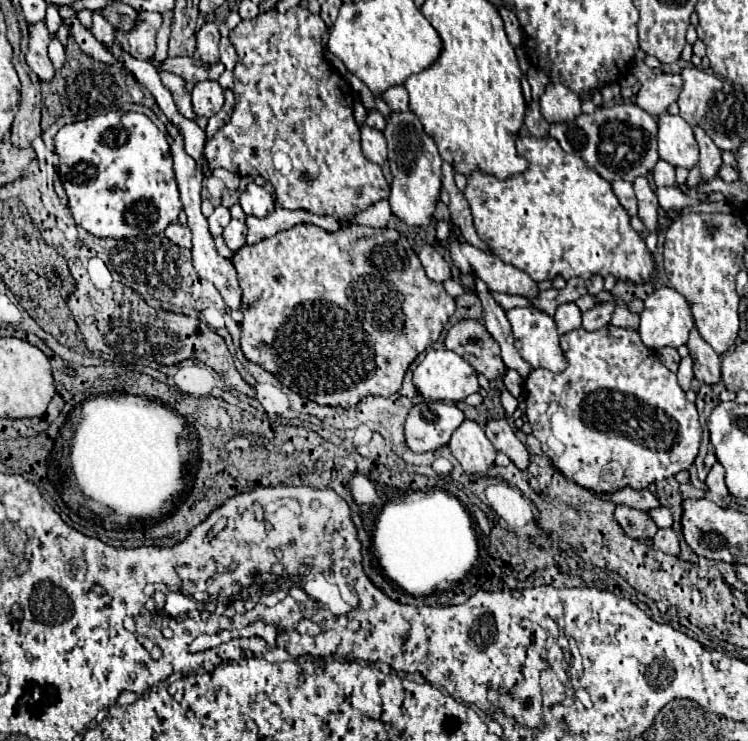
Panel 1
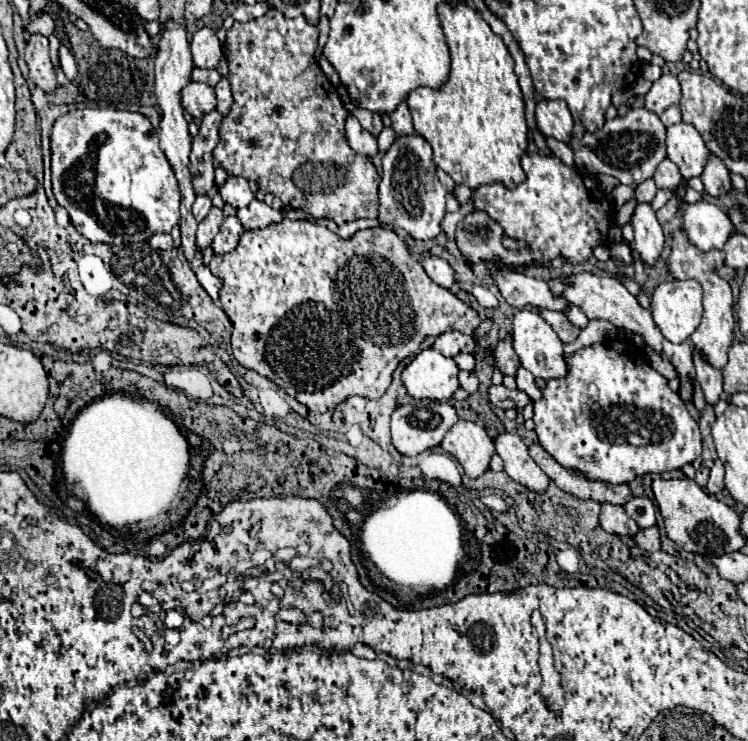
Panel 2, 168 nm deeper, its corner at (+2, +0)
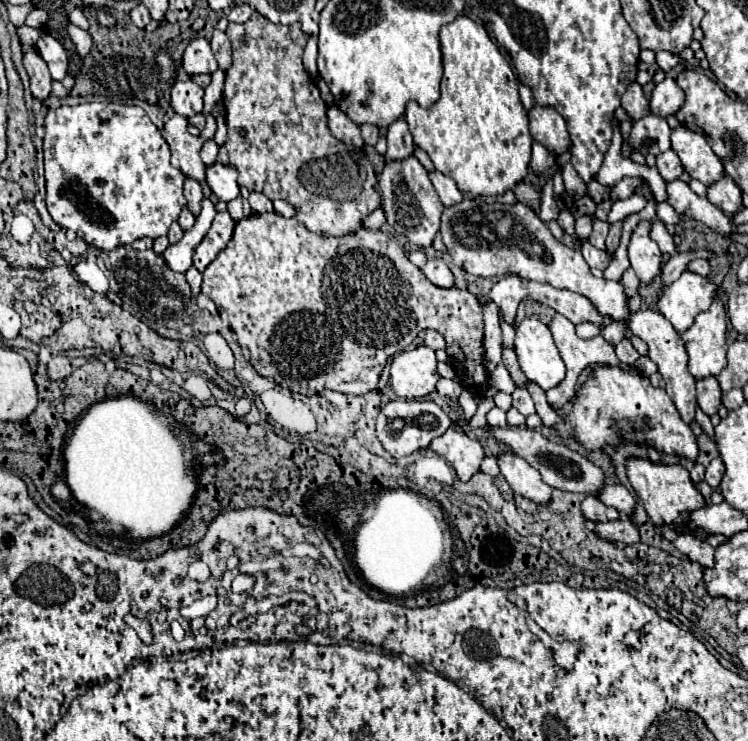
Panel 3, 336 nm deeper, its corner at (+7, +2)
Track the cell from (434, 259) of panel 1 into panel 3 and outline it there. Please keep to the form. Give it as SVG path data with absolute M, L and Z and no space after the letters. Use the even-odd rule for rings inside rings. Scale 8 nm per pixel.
M432 258L426 262L426 266L422 268L422 272L426 274L426 278L440 286L440 288L452 288L454 286L454 276L450 272L450 268L444 264L442 258Z

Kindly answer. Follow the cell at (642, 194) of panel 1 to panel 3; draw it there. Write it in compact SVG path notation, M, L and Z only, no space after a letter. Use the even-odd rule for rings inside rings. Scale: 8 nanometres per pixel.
M640 220L630 236L628 246L630 266L634 268L634 272L642 282L652 282L652 278L660 272L662 264L662 252L658 244L650 238L650 230L652 224L648 220Z

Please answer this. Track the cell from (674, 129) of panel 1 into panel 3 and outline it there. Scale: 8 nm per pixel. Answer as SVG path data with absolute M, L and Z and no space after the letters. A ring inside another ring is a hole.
M678 126L672 130L670 138L672 138L672 150L678 154L690 178L696 178L708 186L724 176L724 166L720 158L712 152L708 142L700 134L688 130L686 126Z

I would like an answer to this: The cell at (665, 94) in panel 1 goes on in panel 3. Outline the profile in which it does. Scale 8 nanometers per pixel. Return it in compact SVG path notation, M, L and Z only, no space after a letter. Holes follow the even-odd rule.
M666 76L660 84L654 86L652 96L650 96L650 112L652 114L666 118L670 114L676 114L682 104L684 104L684 92L674 82L674 78Z

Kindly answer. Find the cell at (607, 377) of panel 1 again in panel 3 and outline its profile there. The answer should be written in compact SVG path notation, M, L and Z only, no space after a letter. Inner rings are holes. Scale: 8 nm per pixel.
M600 364L588 374L586 382L580 386L576 396L572 396L570 404L570 410L554 408L562 418L554 430L558 438L574 440L588 452L614 452L620 448L620 444L640 444L650 446L660 454L688 460L696 460L698 456L696 436L680 418L666 390L654 388L650 380L638 372Z

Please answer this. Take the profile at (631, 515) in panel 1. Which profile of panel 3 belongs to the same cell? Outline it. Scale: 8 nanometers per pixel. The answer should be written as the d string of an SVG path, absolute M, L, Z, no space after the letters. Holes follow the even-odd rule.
M586 496L584 498L584 502L582 502L582 514L586 516L586 520L592 520L592 522L612 522L612 520L620 518L620 514L618 514L616 508L606 506L596 496Z

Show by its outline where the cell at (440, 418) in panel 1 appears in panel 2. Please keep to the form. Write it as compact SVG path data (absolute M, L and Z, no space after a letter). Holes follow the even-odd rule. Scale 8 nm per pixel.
M421 400L417 404L405 404L397 406L397 410L391 414L391 442L403 456L417 456L429 448L435 448L441 444L447 430L459 420L455 408L447 402L435 402L435 400Z

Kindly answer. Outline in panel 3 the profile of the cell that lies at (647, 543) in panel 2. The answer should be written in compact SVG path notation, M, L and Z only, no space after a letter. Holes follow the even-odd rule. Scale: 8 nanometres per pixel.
M618 518L614 522L596 524L596 532L600 538L610 542L624 542L624 544L636 544L640 542L640 532L628 518Z

